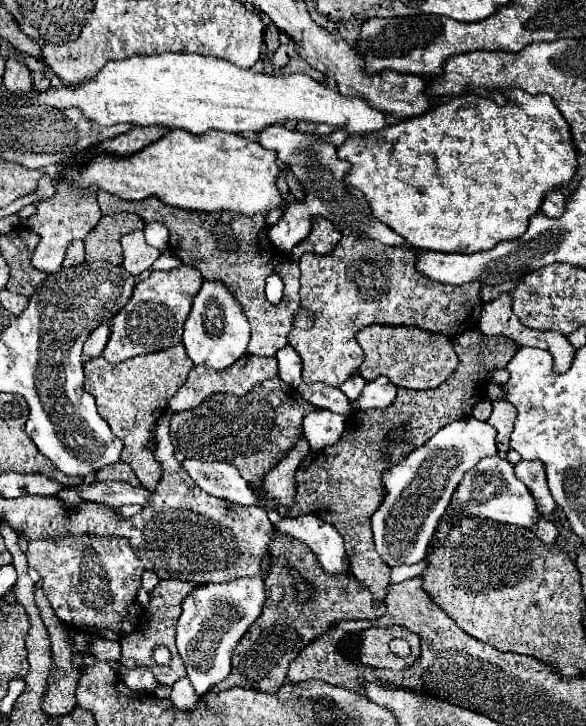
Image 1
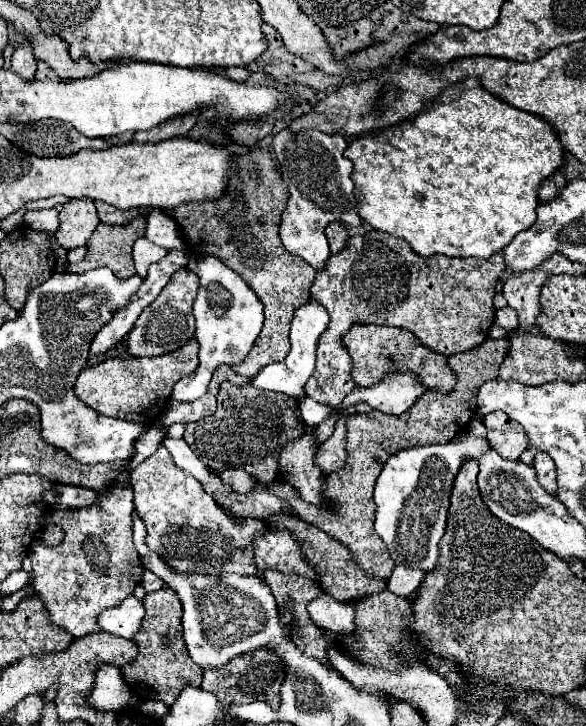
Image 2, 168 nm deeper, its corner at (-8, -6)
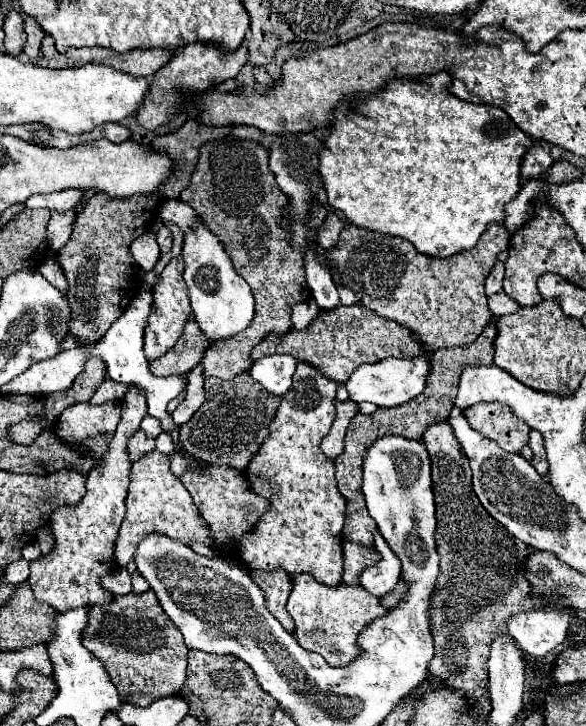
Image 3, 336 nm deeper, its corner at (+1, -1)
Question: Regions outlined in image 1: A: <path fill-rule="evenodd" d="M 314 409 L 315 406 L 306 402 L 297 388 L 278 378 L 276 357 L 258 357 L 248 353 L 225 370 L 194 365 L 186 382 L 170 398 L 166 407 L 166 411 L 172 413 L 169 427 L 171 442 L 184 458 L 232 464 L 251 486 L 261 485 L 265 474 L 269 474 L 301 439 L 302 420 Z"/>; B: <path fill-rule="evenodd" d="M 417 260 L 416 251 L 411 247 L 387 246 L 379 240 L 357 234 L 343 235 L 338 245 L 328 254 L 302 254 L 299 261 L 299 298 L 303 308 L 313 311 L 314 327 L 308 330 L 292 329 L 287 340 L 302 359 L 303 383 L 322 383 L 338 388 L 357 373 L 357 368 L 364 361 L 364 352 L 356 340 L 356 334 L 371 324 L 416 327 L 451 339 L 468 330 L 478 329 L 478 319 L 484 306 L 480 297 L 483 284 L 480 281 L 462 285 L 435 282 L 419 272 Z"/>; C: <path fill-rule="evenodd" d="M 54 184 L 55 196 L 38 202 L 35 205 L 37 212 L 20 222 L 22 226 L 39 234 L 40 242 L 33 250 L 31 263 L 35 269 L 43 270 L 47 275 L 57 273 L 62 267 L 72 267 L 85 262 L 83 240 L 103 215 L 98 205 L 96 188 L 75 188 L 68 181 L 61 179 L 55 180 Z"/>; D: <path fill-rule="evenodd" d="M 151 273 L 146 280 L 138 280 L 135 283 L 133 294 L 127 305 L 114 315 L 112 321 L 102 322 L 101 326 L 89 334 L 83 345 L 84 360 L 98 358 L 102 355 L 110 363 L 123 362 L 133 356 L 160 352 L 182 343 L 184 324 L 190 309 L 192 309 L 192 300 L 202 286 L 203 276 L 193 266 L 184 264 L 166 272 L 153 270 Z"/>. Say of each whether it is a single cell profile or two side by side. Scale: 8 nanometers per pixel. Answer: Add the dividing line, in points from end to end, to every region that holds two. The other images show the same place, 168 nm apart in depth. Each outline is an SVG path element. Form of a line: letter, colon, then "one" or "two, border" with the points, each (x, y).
A: two, border (276, 375), (254, 385), (242, 395), (214, 392), (192, 409), (172, 413)
B: one
C: two, border (82, 240), (74, 239), (67, 246), (62, 261), (63, 266)
D: two, border (111, 321), (109, 337), (103, 347), (102, 354)

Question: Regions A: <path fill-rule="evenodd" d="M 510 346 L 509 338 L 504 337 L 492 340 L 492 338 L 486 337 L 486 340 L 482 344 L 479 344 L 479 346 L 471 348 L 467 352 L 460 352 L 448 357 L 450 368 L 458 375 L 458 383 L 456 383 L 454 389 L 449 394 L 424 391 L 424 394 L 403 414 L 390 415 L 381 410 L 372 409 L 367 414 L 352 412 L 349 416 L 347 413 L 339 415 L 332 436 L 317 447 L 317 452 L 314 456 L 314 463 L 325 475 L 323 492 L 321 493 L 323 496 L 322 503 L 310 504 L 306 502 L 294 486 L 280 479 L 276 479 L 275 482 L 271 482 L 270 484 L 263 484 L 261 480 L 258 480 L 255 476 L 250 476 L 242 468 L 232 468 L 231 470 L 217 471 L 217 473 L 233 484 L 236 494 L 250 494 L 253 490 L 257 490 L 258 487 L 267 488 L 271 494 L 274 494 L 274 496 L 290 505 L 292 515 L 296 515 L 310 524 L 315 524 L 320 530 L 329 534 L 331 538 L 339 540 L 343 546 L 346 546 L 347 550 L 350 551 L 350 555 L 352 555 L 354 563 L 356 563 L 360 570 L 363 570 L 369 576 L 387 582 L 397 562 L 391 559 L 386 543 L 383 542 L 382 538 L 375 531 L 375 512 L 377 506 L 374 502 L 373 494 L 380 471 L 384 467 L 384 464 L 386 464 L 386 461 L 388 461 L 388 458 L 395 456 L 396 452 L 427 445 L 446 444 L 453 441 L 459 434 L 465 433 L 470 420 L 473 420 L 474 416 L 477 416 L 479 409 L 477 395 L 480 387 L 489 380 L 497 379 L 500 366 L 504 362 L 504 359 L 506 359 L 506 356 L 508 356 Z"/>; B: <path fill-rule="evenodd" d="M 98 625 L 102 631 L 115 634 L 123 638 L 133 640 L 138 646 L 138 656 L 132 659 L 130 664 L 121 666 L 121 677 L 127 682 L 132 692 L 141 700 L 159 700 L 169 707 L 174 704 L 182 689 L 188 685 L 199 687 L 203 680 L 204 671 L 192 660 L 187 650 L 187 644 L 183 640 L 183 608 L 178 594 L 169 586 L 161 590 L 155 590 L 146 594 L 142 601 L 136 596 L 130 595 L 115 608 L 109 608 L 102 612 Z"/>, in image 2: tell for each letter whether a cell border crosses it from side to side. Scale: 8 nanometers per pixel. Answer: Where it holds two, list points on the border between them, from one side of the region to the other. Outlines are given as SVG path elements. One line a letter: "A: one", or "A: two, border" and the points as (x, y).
A: two, border (347, 415), (344, 426), (345, 460), (339, 468), (325, 475)
B: two, border (141, 601), (145, 613), (141, 619), (139, 629), (133, 635), (133, 639)

